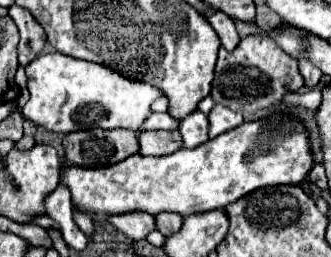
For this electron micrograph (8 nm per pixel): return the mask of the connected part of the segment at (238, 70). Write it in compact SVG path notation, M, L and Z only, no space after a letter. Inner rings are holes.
M260 36L242 38L234 52L220 48L212 92L216 104L228 106L234 112L256 112L270 108L282 100L286 92L296 92L302 88L302 76L298 72L298 62L292 60L274 40L262 40Z

